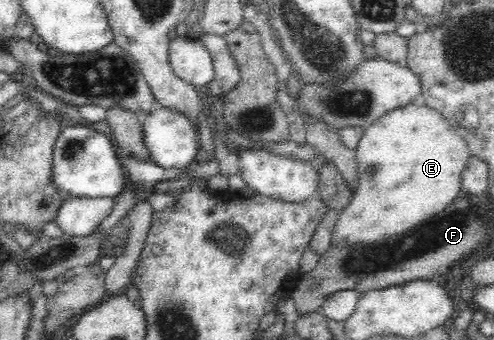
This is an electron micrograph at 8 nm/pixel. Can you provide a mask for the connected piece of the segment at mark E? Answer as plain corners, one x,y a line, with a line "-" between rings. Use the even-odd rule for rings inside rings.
416,101
411,104
405,104
405,106
399,106
386,112
383,116
379,116
371,126
368,126
363,130
363,136
359,138
356,148
356,162
357,162
357,176
358,187
352,196
351,202
340,212
338,212
338,218
334,224
333,230
330,233
330,244
344,249
345,247
352,247
356,244
371,244
377,241
384,241
386,238
407,232
410,228
418,225
427,217
441,212
449,203
453,202
455,198
460,194
460,178
462,171
466,168
468,161
472,158
472,154
466,145
465,139
453,132
453,127
443,118
443,115
437,110
429,108
429,106
423,104
423,102

